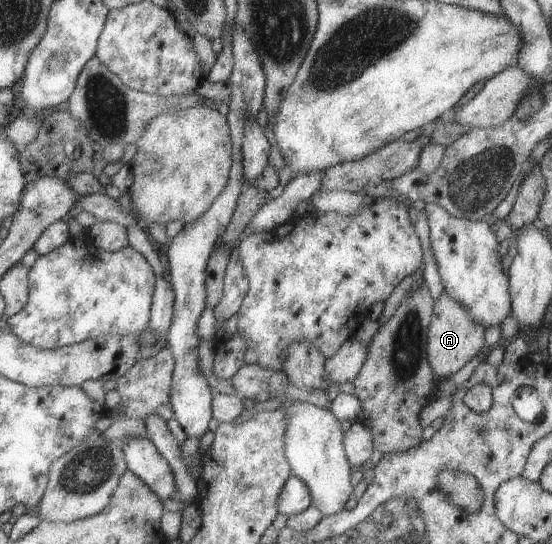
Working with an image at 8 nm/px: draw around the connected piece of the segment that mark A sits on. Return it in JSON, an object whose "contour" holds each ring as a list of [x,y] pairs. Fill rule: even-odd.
{"contour":[[[445,291],[439,294],[439,298],[433,301],[431,320],[426,334],[426,353],[429,368],[436,379],[446,379],[453,376],[459,368],[465,366],[471,358],[477,356],[484,348],[484,330],[477,326],[467,314],[467,310],[453,298],[449,298]]]}

